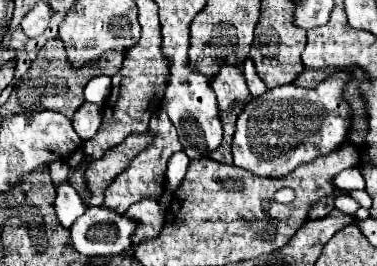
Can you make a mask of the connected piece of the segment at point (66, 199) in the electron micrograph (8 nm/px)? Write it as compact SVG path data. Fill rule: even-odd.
M69 180L61 182L55 192L57 192L57 198L55 198L57 218L65 228L69 228L87 210L87 206L81 200L81 196L77 194L77 190L69 186Z

